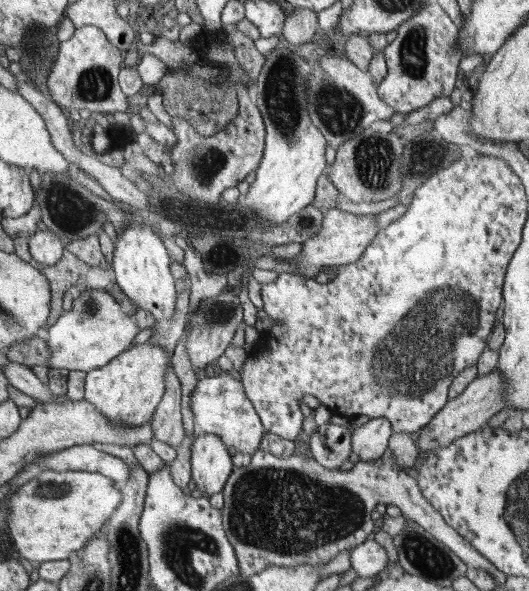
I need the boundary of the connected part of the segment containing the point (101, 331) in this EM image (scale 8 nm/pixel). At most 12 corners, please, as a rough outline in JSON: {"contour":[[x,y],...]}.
{"contour":[[104,289],[48,328],[48,369],[100,369],[140,332]]}

